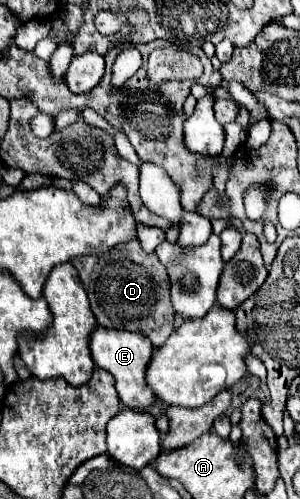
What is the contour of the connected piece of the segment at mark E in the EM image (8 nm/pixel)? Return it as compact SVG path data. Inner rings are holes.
M97 327L91 333L91 355L97 367L109 371L115 377L115 387L119 393L119 399L129 407L137 411L145 411L155 403L155 393L149 389L145 381L145 371L149 367L151 355L155 347L151 341L141 333L129 333L129 331L113 331L105 327Z

